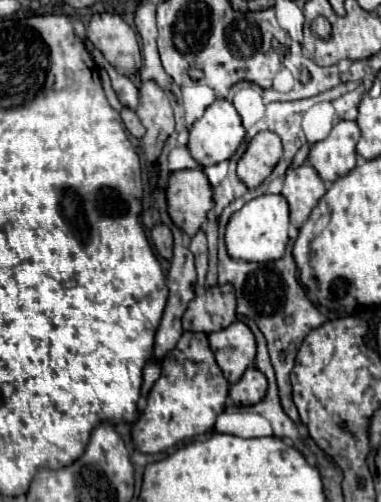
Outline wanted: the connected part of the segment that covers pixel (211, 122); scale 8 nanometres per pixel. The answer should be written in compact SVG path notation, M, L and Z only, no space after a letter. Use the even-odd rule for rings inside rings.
M227 99L213 101L201 119L189 131L189 151L203 165L213 165L211 157L227 153L231 157L245 139L245 127L233 103ZM217 135L217 147L215 147ZM221 151L221 153L219 153Z

